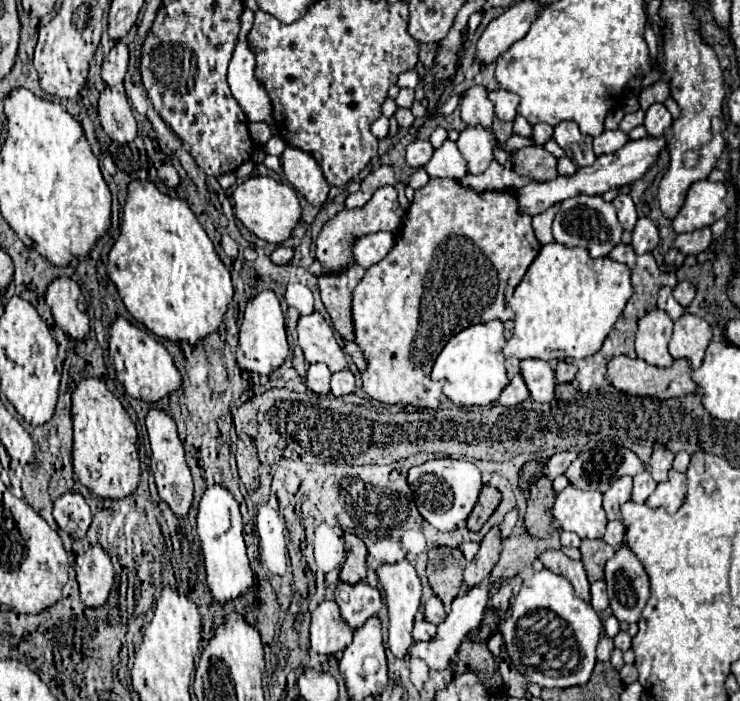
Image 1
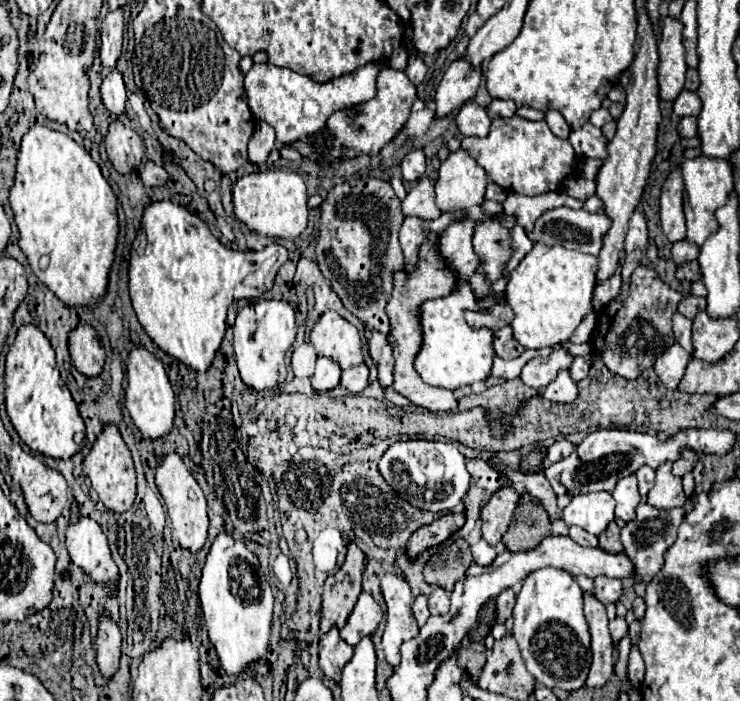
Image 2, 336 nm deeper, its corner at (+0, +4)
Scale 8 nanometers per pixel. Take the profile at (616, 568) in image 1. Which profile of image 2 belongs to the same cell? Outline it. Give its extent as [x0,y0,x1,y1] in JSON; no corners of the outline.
[622,504,684,584]

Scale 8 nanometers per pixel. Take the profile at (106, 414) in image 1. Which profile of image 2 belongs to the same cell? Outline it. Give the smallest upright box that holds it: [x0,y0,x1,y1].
[82,424,136,512]

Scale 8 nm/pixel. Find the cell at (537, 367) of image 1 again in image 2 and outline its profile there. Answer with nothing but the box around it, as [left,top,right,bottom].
[542,370,578,402]

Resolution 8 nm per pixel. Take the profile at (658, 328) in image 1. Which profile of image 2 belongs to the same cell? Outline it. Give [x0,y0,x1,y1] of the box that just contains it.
[654,342,692,390]

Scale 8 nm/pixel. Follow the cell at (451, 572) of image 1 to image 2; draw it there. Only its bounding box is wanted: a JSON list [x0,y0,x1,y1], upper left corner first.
[424,538,472,592]

